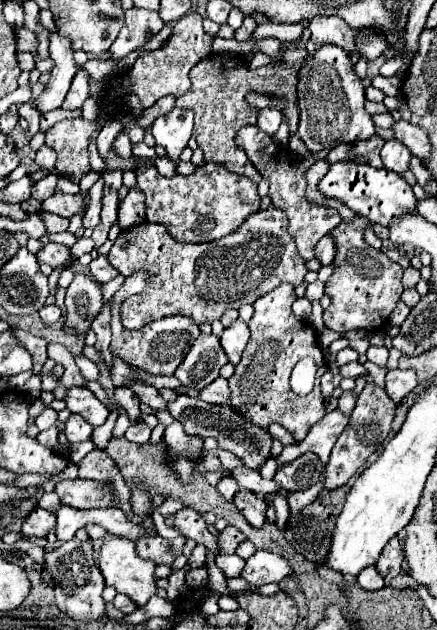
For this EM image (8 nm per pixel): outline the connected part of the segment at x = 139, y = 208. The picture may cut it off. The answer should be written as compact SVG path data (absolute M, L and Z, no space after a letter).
M132 189L128 191L126 199L120 203L118 223L122 229L130 229L140 221L144 221L144 195L140 193L140 189Z

